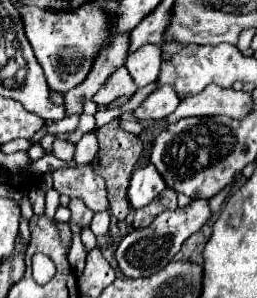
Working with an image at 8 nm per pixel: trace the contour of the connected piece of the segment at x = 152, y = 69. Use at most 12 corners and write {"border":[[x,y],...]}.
{"border":[[160,45],[128,55],[126,69],[138,87],[160,73]]}

